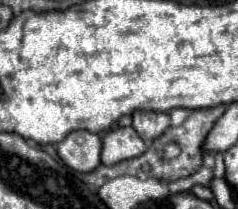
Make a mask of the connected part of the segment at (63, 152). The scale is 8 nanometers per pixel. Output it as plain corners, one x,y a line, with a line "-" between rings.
87,130
71,132
57,144
57,154
75,172
91,172
101,164
101,138

